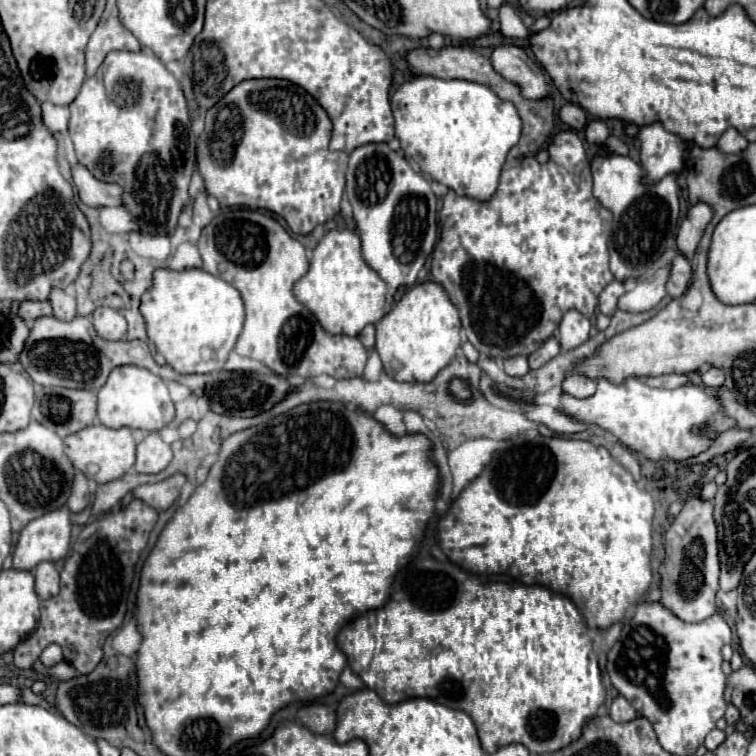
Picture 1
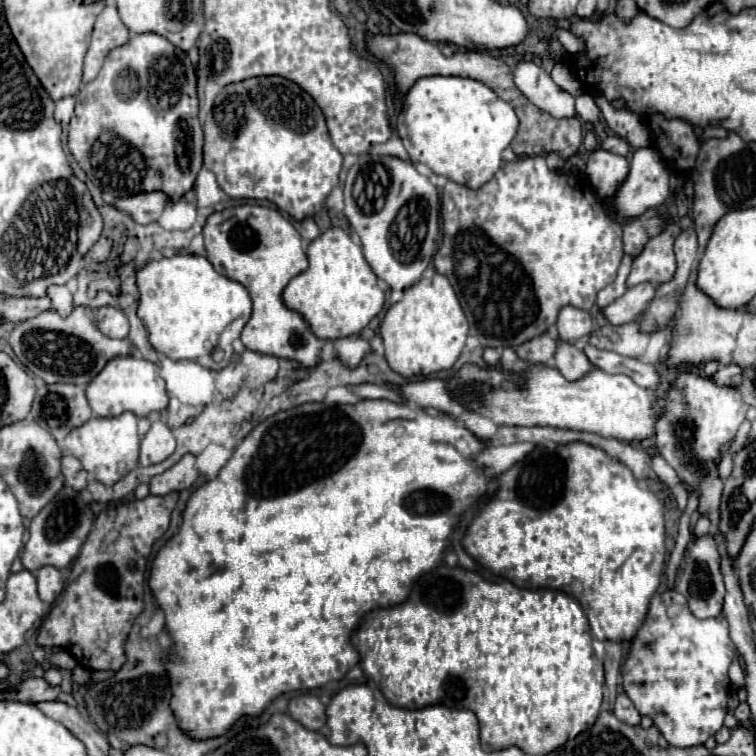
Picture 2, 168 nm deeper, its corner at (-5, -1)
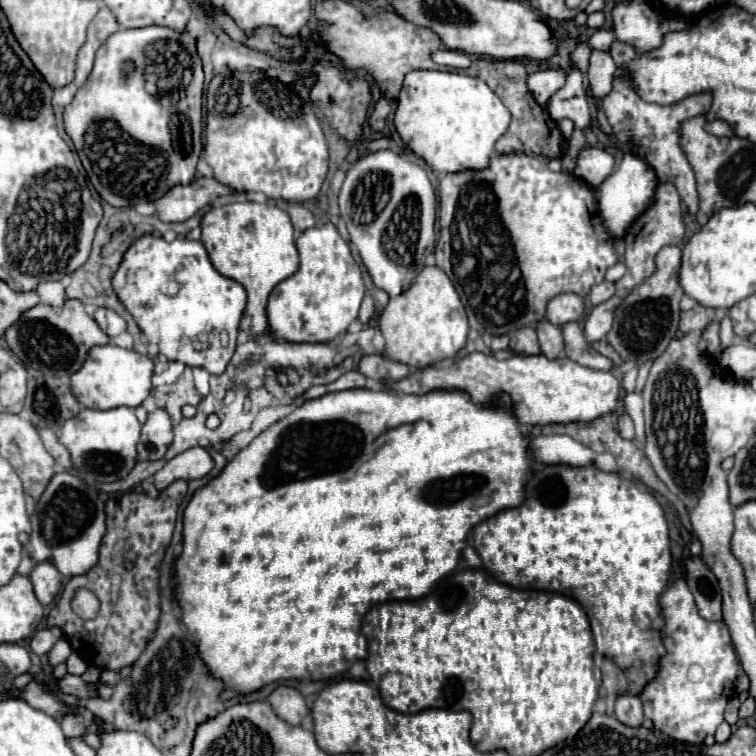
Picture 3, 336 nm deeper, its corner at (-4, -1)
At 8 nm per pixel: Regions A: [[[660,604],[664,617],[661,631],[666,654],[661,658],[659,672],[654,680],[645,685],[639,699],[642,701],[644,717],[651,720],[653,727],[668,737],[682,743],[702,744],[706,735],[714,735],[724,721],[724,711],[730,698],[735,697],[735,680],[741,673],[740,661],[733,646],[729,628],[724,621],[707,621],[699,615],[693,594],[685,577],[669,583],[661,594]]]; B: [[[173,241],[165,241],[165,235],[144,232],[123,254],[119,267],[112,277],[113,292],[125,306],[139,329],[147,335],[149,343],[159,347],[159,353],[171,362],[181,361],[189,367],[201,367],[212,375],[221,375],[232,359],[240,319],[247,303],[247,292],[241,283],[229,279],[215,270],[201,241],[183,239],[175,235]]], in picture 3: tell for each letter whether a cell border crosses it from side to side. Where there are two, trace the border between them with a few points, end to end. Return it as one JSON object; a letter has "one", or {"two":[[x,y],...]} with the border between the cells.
{"A":"one","B":"one"}

